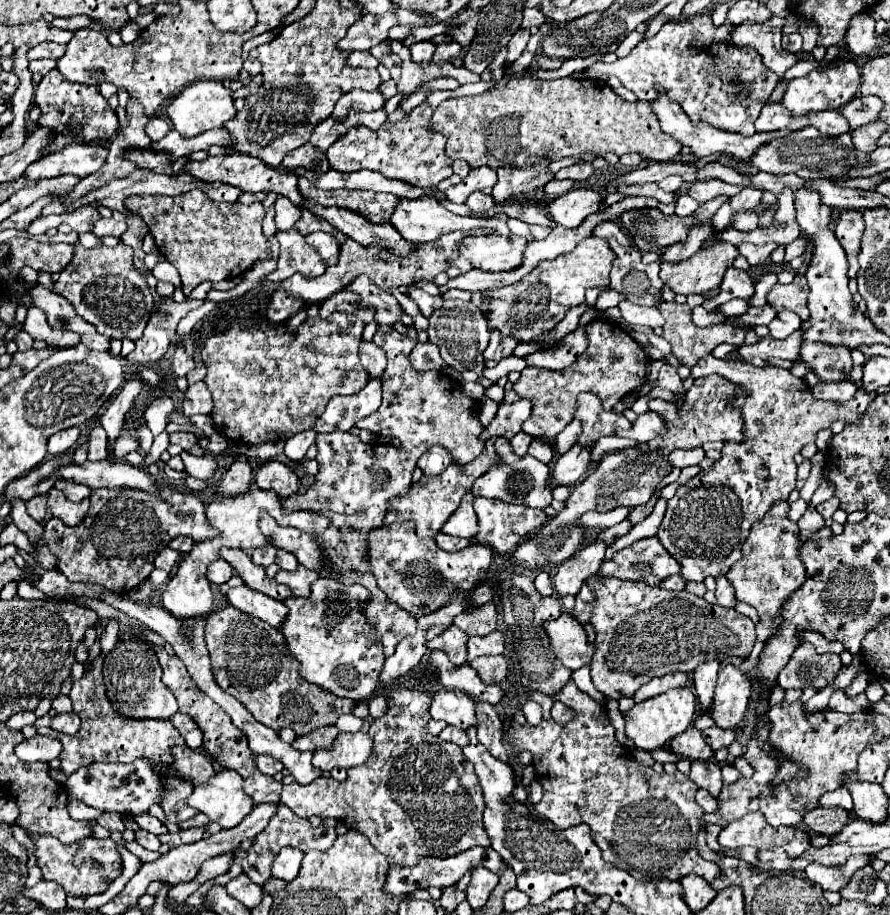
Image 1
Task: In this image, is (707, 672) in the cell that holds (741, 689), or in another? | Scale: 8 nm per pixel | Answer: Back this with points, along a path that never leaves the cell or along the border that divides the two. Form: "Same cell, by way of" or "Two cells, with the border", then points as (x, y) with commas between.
Two cells, with the border (708, 713), (708, 707), (711, 707), (715, 686), (718, 682), (718, 671), (720, 670)

